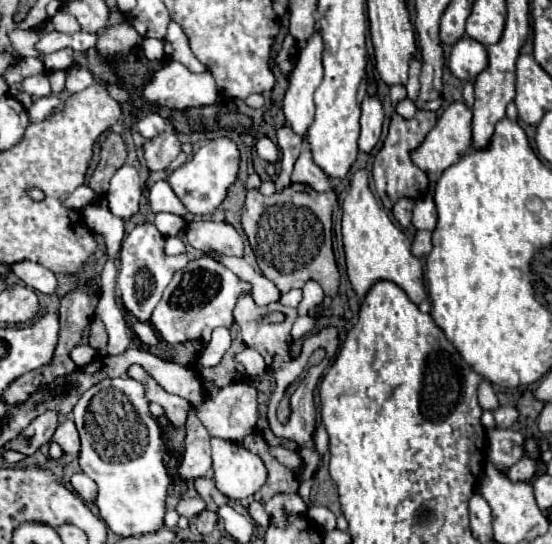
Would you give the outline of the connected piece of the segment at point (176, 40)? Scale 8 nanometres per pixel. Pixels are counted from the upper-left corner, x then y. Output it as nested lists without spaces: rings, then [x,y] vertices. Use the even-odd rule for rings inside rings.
[[[174,20],[168,24],[168,34],[164,38],[164,52],[166,52],[168,60],[180,62],[186,68],[190,68],[192,72],[204,72],[206,70],[202,66],[202,62],[192,54],[184,30]]]

